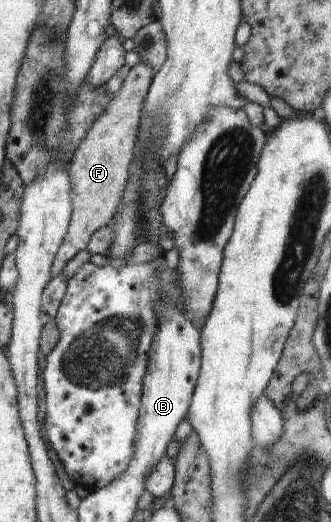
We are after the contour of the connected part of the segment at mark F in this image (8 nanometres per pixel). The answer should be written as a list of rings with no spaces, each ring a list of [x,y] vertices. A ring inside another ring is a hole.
[[[139,62],[129,69],[121,88],[114,94],[112,104],[95,120],[80,148],[70,158],[69,174],[72,177],[72,218],[67,236],[53,260],[51,276],[59,277],[69,260],[87,249],[91,235],[113,218],[123,200],[129,167],[136,151],[143,103],[147,96],[153,68]]]

